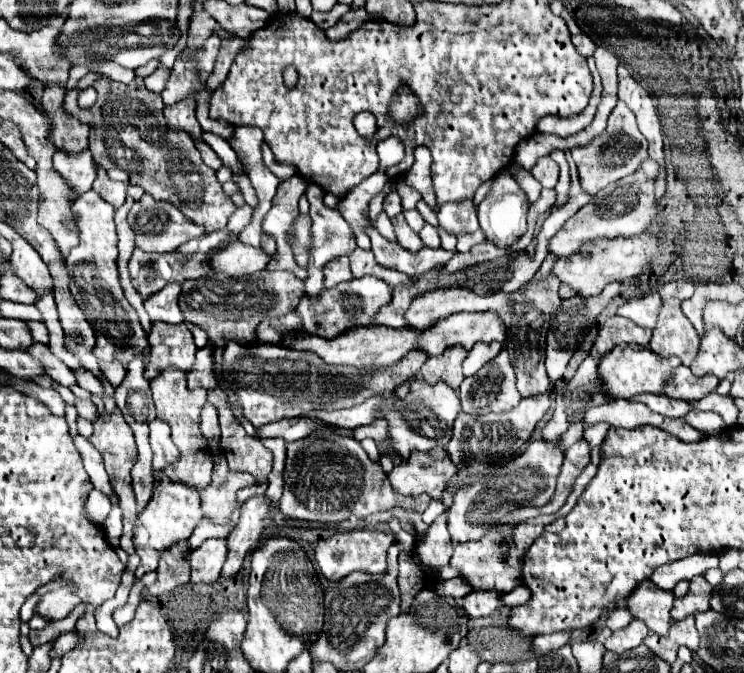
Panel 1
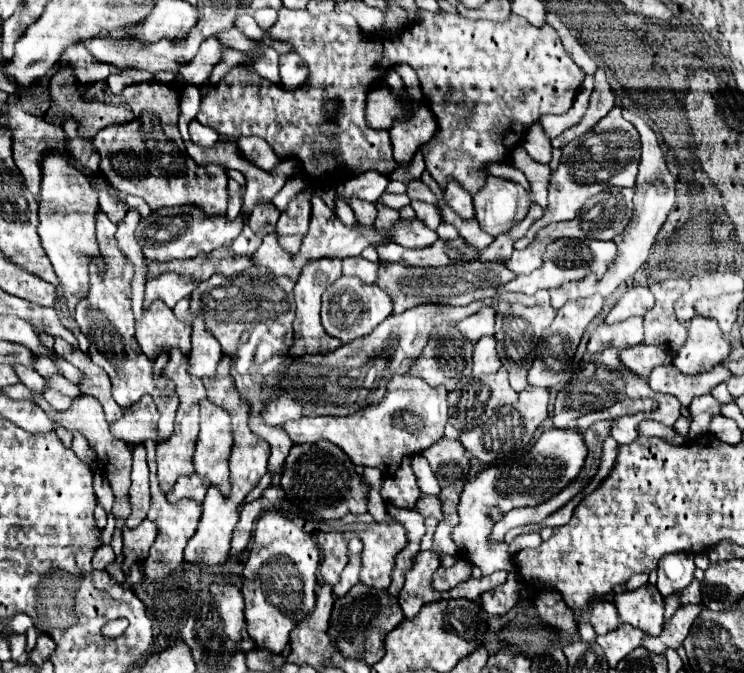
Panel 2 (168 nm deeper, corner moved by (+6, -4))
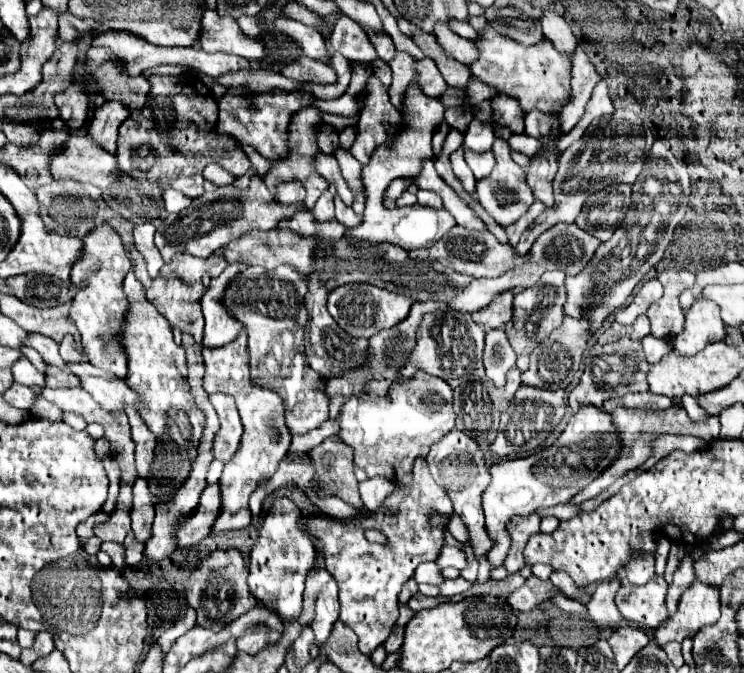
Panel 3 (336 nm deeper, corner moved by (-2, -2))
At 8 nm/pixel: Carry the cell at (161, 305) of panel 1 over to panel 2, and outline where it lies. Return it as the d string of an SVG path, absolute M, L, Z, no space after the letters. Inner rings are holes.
M164 272L158 278L148 280L144 308L148 308L154 300L164 300L168 308L174 308L178 300L182 300L184 296L190 296L196 288L198 288L196 280L180 276L176 272Z

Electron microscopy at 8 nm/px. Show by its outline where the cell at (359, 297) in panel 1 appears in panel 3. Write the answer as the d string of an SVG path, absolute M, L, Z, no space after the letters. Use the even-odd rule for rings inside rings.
M344 284L344 286L334 288L330 292L330 296L328 296L328 312L330 312L330 316L350 336L360 336L360 338L370 338L378 330L398 324L408 314L410 304L412 304L410 298L406 298L402 294L396 294L396 292L376 288L376 286L370 286L370 284L358 284L358 286Z

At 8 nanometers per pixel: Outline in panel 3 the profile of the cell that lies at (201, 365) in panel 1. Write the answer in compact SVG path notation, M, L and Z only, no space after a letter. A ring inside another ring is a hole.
M226 266L226 270L218 276L210 280L208 290L204 292L202 298L202 314L206 320L206 328L204 328L204 340L202 346L206 348L220 348L224 344L230 344L232 340L236 340L236 336L240 334L242 326L230 316L226 314L224 306L220 306L220 294L224 292L224 286L236 276L240 274L240 270L244 270L244 266Z

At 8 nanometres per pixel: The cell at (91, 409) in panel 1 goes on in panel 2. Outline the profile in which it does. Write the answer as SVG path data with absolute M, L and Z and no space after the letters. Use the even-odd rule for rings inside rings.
M52 388L44 390L44 398L48 400L48 404L50 404L54 410L66 410L66 408L72 404L72 400L70 400L68 396L64 396L64 394L60 394L58 390L52 390Z

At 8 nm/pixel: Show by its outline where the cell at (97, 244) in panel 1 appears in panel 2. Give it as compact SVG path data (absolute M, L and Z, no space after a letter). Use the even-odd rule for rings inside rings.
M98 212L96 216L96 238L100 244L102 258L106 262L106 272L104 278L100 278L96 272L92 272L92 288L86 298L82 298L76 306L76 322L80 330L86 334L90 340L88 354L94 364L102 366L110 380L112 380L112 394L114 400L126 408L140 400L144 394L154 396L158 412L162 412L160 420L160 430L158 430L158 442L168 440L174 432L174 416L178 410L178 400L174 394L172 380L164 372L154 372L154 360L148 360L148 356L130 356L136 350L136 340L134 340L134 316L132 316L132 306L130 306L130 280L134 274L132 264L116 248L114 240L116 226L104 216L104 212Z

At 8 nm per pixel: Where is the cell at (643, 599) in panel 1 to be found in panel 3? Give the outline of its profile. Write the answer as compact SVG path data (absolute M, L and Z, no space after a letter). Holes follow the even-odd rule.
M654 576L644 586L622 584L616 594L616 606L626 620L632 620L644 628L658 628L668 620L666 592L668 584L660 576Z

